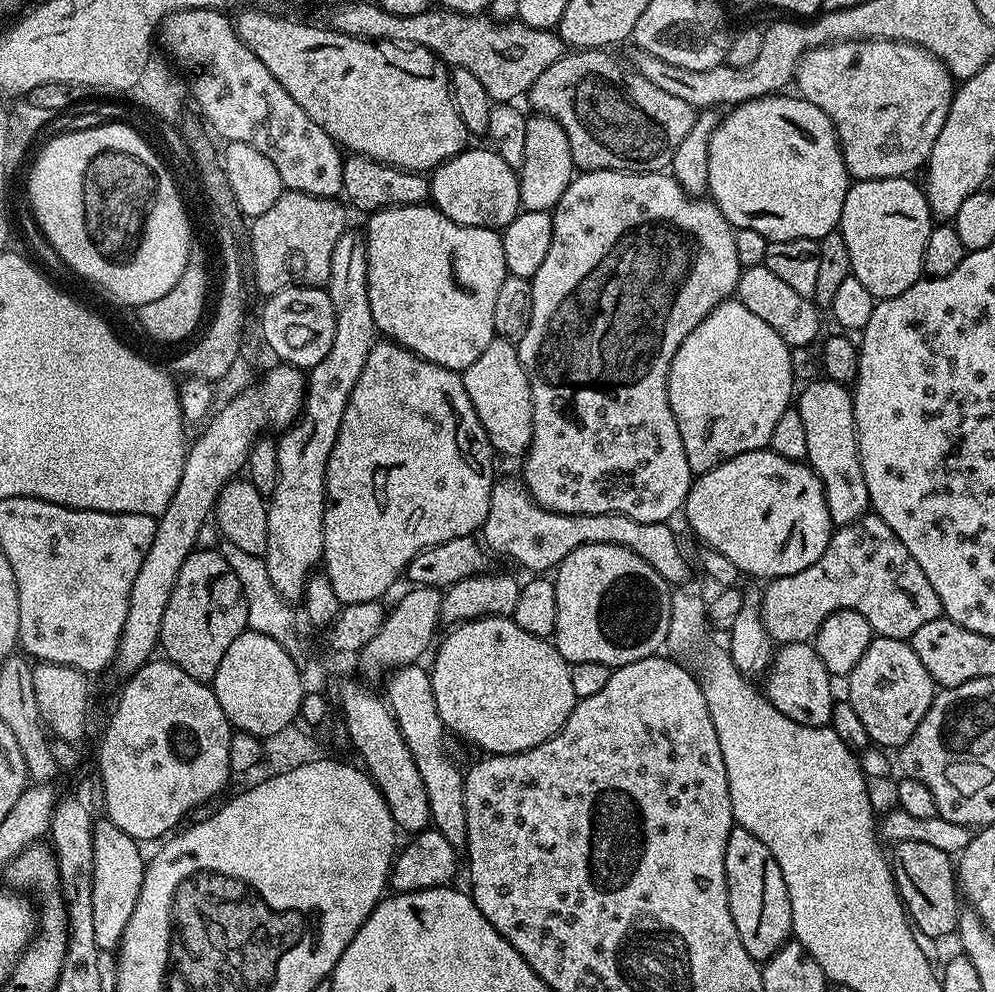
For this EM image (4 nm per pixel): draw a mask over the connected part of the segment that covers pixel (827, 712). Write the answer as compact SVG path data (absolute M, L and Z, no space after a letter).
M811 643L785 644L777 647L774 652L774 663L764 682L762 688L768 701L778 710L782 710L786 718L794 718L794 722L802 722L802 726L822 728L831 725L834 678L826 670L822 658L818 658Z

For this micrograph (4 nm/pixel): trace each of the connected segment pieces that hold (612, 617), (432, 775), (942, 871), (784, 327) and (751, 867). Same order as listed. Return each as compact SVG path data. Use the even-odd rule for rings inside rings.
M613 544L578 546L578 550L566 554L560 567L555 569L554 583L558 598L554 643L569 665L598 662L611 669L621 668L624 664L657 655L667 645L673 589L650 562L642 562L642 558L628 548Z
M419 663L406 664L403 668L395 669L387 677L389 680L386 703L392 709L392 716L396 725L400 727L402 738L406 738L406 746L410 746L410 754L414 758L414 766L418 766L418 774L422 774L422 782L426 782L426 798L430 798L432 815L431 827L440 832L446 838L446 842L460 850L468 843L464 772L458 765L451 764L444 753L446 729L434 702L432 678L420 667Z
M902 842L891 849L890 863L900 899L904 901L904 911L915 931L921 937L951 937L957 931L962 911L962 896L958 891L958 872L953 857L927 842Z
M765 264L750 266L741 271L734 296L742 302L742 306L746 306L746 310L762 318L766 326L771 326L774 334L778 334L778 338L782 338L782 342L786 342L789 348L817 343L821 309L809 297L797 294L788 283L782 282L782 278L774 275Z
M734 826L726 842L726 890L738 938L746 946L746 954L758 962L769 960L792 936L792 911L786 878L778 870L778 862L770 849L750 834L750 830Z

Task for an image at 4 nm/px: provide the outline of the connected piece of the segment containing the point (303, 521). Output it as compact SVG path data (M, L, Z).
M345 230L334 246L334 258L330 260L330 278L326 291L334 306L336 321L334 322L334 342L330 351L318 366L307 373L304 389L304 410L295 424L279 437L277 443L278 478L277 488L267 501L268 517L266 518L266 550L263 560L274 589L287 602L296 602L304 595L304 587L308 577L324 559L324 483L326 482L326 466L330 462L330 454L334 450L334 442L338 438L338 430L342 426L342 414L346 414L346 402L354 390L354 382L358 382L358 374L362 374L362 366L366 366L366 358L373 344L377 343L378 333L374 314L370 314L370 294L366 278L366 242L363 231Z

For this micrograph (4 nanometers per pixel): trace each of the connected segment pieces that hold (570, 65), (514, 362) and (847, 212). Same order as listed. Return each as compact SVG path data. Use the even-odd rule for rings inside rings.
M572 50L554 66L538 74L538 82L526 93L533 113L549 116L566 130L570 138L570 154L580 172L618 170L619 172L662 172L671 165L674 150L696 121L696 112L682 98L666 94L627 63L619 64L608 50Z
M494 338L482 354L470 366L464 369L463 373L466 394L470 394L470 402L474 402L474 410L482 422L482 426L488 435L488 441L491 442L493 449L504 456L523 457L532 444L532 435L534 434L534 402L532 401L532 391L528 385L528 375L520 361L520 349L511 340L502 340Z
M907 176L894 178L874 178L857 180L849 187L846 202L842 206L839 231L846 238L846 250L850 250L852 275L870 290L877 300L889 300L914 286L924 271L924 251L926 238L930 238L934 227L934 217L923 187L915 184L915 179Z

